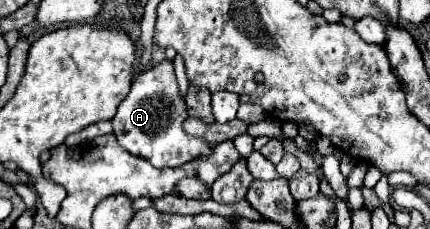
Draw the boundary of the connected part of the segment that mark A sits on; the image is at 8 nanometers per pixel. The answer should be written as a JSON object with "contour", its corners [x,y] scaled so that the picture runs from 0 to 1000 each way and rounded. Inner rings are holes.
{"contour":[[[377,266],[372,284],[330,310],[312,345],[298,424],[279,450],[274,493],[260,520],[260,546],[274,624],[307,677],[344,694],[358,729],[414,729],[460,677],[484,677],[493,659],[474,607],[428,581],[423,528],[433,511],[433,450],[414,415],[405,293],[395,266]]]}

